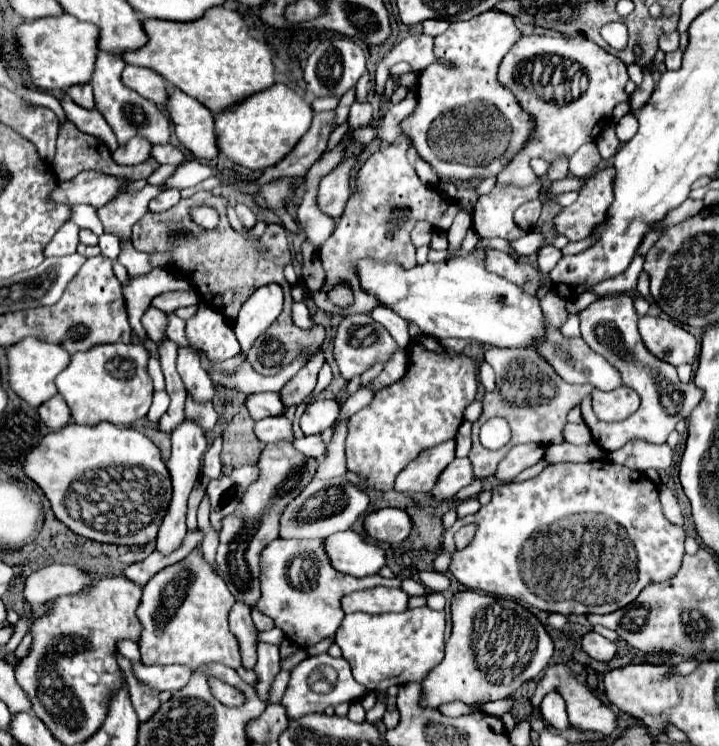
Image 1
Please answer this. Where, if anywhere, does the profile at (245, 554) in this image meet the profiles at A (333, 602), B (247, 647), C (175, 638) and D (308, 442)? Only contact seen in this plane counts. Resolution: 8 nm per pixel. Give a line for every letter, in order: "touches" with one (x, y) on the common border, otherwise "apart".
A: touches (260, 570)
B: touches (244, 604)
C: touches (228, 588)
D: touches (303, 453)

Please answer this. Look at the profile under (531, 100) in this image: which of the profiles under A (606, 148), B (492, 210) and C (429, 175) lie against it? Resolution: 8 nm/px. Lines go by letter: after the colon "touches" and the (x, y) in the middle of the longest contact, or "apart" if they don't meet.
A: touches (603, 129)
B: touches (518, 185)
C: apart

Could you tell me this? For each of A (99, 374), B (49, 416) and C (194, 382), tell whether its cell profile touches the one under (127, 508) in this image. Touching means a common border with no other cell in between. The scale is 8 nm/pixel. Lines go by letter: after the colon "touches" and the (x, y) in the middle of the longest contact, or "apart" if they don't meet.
A: touches (100, 423)
B: touches (63, 427)
C: apart

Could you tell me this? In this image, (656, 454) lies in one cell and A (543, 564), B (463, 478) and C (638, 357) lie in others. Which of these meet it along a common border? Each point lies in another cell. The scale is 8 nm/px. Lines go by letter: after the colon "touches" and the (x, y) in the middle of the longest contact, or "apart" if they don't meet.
A: touches (626, 466)
B: apart
C: touches (633, 440)

